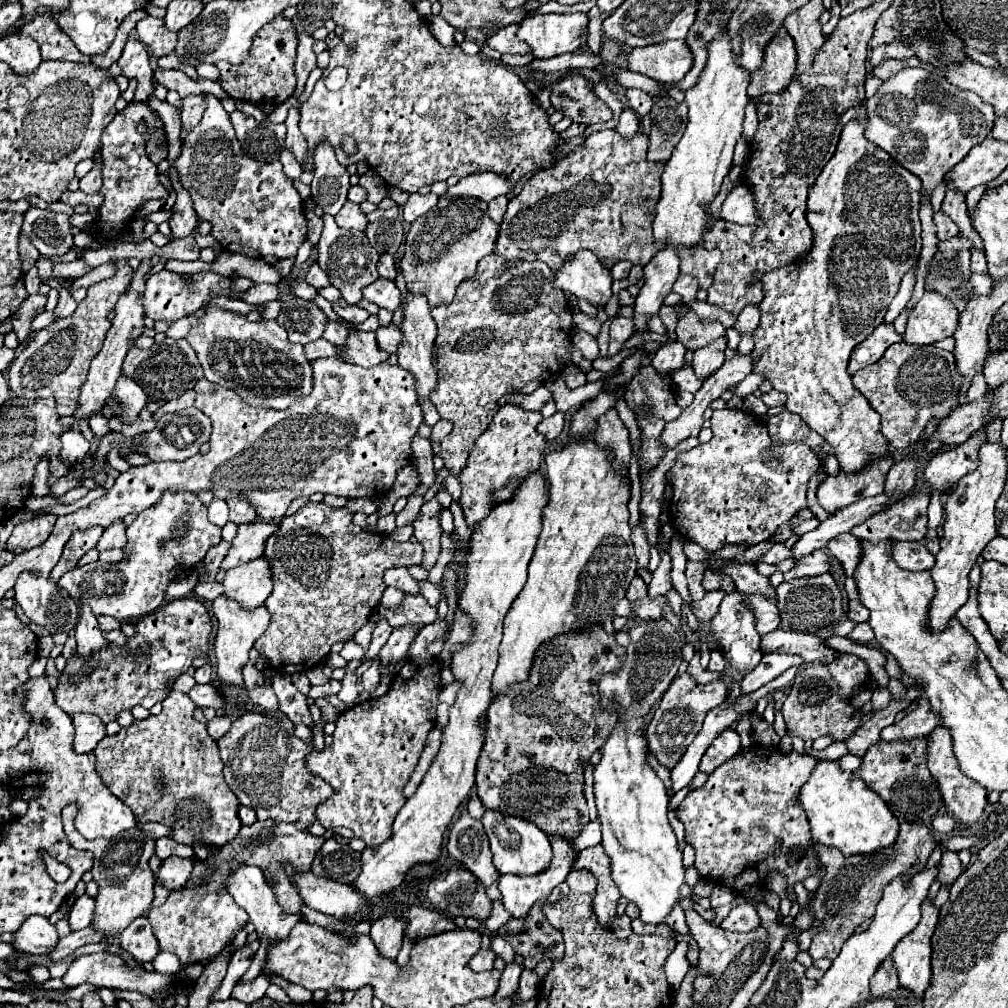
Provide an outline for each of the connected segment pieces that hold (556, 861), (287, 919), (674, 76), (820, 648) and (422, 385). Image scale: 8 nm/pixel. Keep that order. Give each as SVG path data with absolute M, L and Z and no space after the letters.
M551 839L551 845L555 855L547 871L531 877L501 875L499 879L503 905L515 919L525 919L527 911L535 905L535 901L547 899L551 891L559 883L563 883L567 873L571 871L573 857L577 855L577 853L571 853L571 843L567 843L567 839Z
M239 867L237 871L233 871L231 877L227 879L227 891L233 895L235 903L249 913L249 921L255 925L255 931L257 931L259 939L275 939L273 943L279 943L279 941L287 939L291 927L301 921L299 915L285 913L277 905L277 901L273 897L273 891L265 883L265 877L263 877L263 873L261 873L259 867Z
M667 41L629 49L625 55L629 71L643 73L657 81L675 83L691 69L691 51L685 41Z
M773 631L761 637L761 651L763 653L791 653L799 655L805 663L829 663L837 659L837 651L825 647L825 639L807 633L795 631Z
M411 293L407 295L405 321L401 325L401 331L405 333L405 339L399 343L399 349L397 349L399 365L415 377L415 391L417 391L417 399L419 399L421 409L423 409L423 423L433 427L441 419L435 405L429 401L431 391L437 387L437 369L433 365L433 341L437 335L437 327L435 327L431 313L429 313L427 299L423 299L423 295L411 295Z

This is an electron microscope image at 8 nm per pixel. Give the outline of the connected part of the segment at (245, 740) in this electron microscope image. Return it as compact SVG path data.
M245 713L237 721L233 721L231 729L217 741L221 761L225 765L223 767L225 783L237 795L241 805L255 809L255 813L261 821L265 821L269 817L273 817L277 823L279 821L293 821L293 823L299 821L297 823L299 829L307 829L313 835L323 835L325 827L315 819L315 807L321 799L327 799L327 795L331 795L331 787L327 783L323 783L323 779L311 775L307 771L307 767L303 765L303 757L307 755L307 751L311 751L313 743L305 743L305 741L297 739L293 735L293 729L295 727L289 719L269 719L269 717L263 717L257 713Z

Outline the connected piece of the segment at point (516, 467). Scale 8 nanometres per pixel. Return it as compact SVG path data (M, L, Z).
M503 405L497 411L491 427L477 439L473 451L469 453L467 465L459 473L459 479L463 485L459 505L463 509L465 521L471 527L471 531L475 531L477 523L483 521L491 513L491 509L495 505L493 503L495 491L503 489L511 477L523 479L531 471L539 469L543 451L547 447L545 437L535 431L535 427L541 419L543 417L537 411L525 411L521 407L515 407L515 405Z

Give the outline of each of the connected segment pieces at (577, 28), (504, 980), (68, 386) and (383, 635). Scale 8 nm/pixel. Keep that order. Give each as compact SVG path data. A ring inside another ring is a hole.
M587 13L531 15L521 21L517 37L531 47L535 59L549 59L579 49L581 29L587 21Z
M511 963L505 967L505 971L501 973L501 981L499 981L499 989L497 993L491 997L493 1003L499 1003L503 1001L505 997L511 997L515 993L515 989L519 987L519 975L521 975L523 967L517 965L517 963Z
M117 261L117 273L111 279L99 281L87 289L87 297L77 305L75 313L53 321L45 329L37 331L25 347L21 347L17 359L11 363L7 379L9 387L17 397L23 399L55 399L59 415L71 415L75 411L75 399L79 397L79 387L87 377L87 367L91 359L99 353L103 339L111 327L109 313L115 309L119 297L129 289L133 279L133 269L127 261Z
M383 617L383 619L375 625L375 631L373 631L373 641L371 641L371 645L369 645L369 649L367 649L365 657L363 657L363 661L371 659L371 657L377 657L379 649L381 649L381 647L383 647L383 643L389 639L391 631L393 631L393 627L391 627L391 625L387 623L387 619Z

